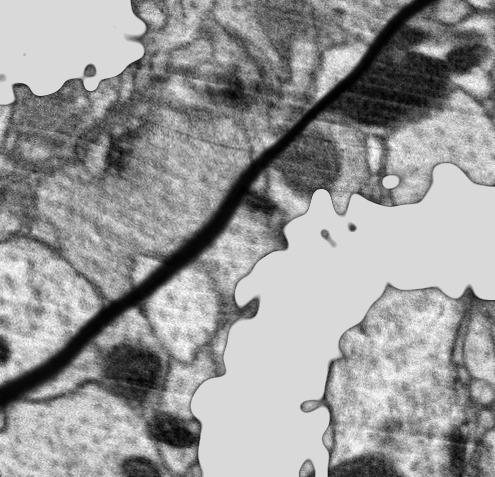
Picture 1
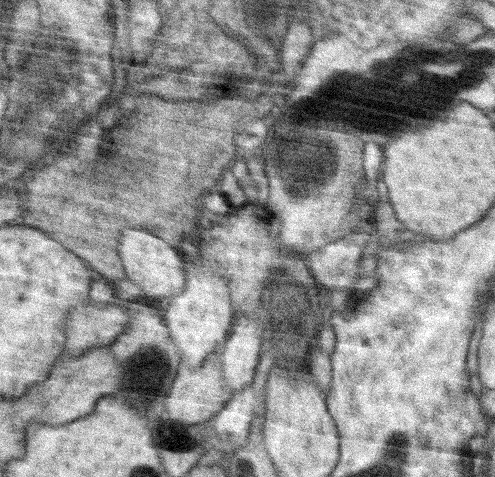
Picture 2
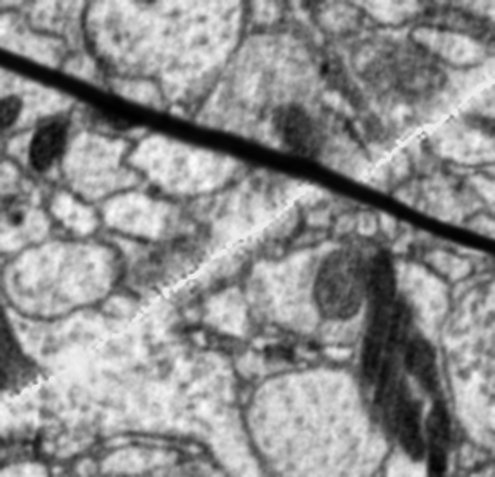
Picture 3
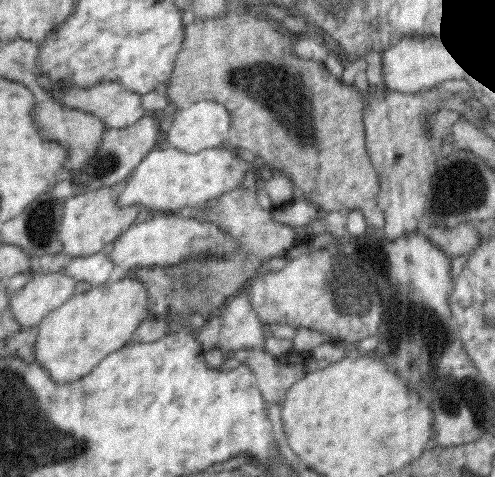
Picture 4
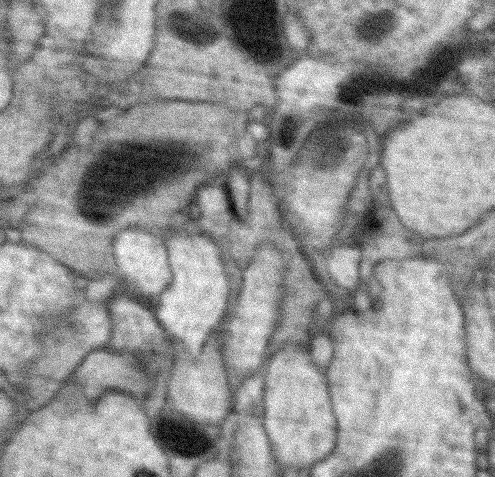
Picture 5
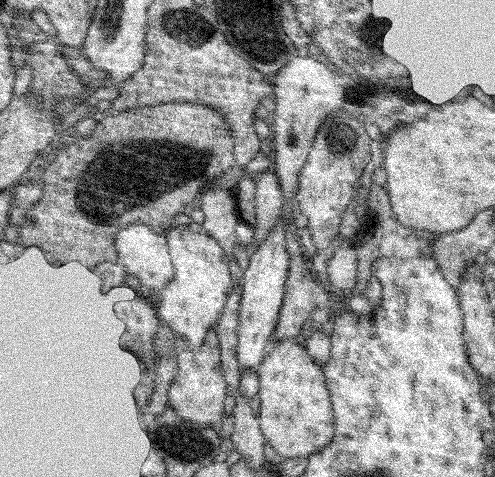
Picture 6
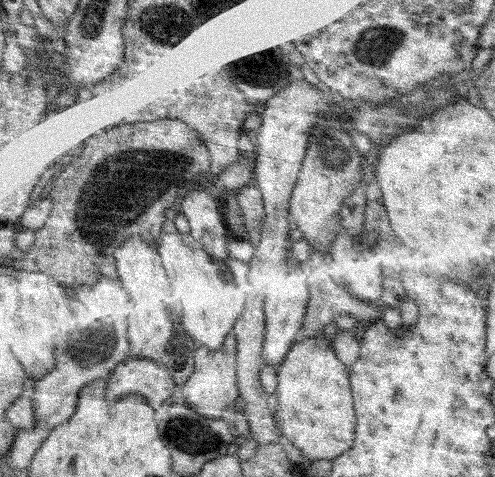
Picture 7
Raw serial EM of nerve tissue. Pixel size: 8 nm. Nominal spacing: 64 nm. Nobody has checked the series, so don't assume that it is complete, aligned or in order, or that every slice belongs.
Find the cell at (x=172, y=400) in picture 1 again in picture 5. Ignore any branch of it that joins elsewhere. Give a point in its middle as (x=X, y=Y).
(x=197, y=387)

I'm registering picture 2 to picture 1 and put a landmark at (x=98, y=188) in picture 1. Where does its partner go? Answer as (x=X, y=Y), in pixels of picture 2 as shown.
(x=90, y=178)

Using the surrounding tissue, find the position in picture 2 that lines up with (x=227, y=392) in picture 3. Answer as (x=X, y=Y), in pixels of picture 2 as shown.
(x=419, y=255)

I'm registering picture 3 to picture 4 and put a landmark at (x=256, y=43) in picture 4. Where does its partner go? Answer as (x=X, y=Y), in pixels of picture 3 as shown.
(x=298, y=73)

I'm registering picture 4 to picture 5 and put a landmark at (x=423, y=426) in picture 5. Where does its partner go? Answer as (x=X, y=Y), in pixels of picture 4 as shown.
(x=103, y=463)

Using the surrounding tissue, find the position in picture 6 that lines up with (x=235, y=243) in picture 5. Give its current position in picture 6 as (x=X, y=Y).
(x=238, y=244)

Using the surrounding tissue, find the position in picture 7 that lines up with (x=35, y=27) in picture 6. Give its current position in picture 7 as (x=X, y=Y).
(x=22, y=11)

